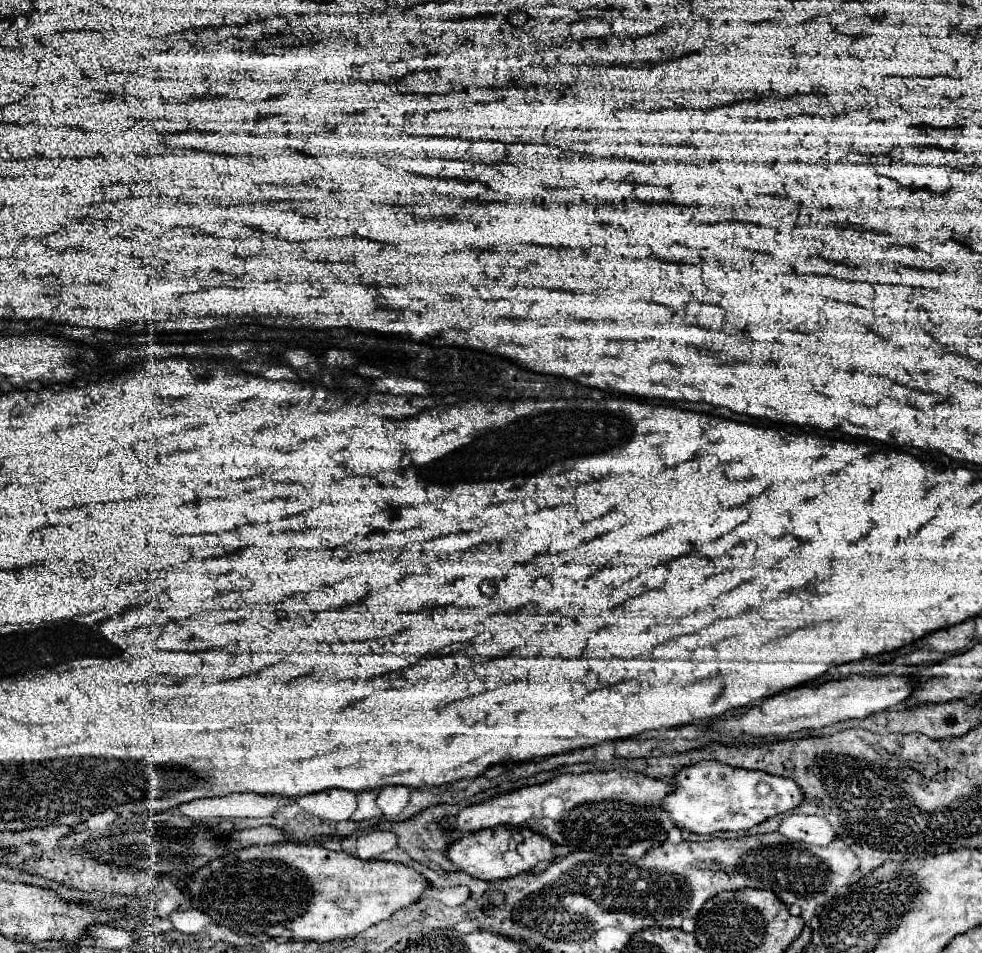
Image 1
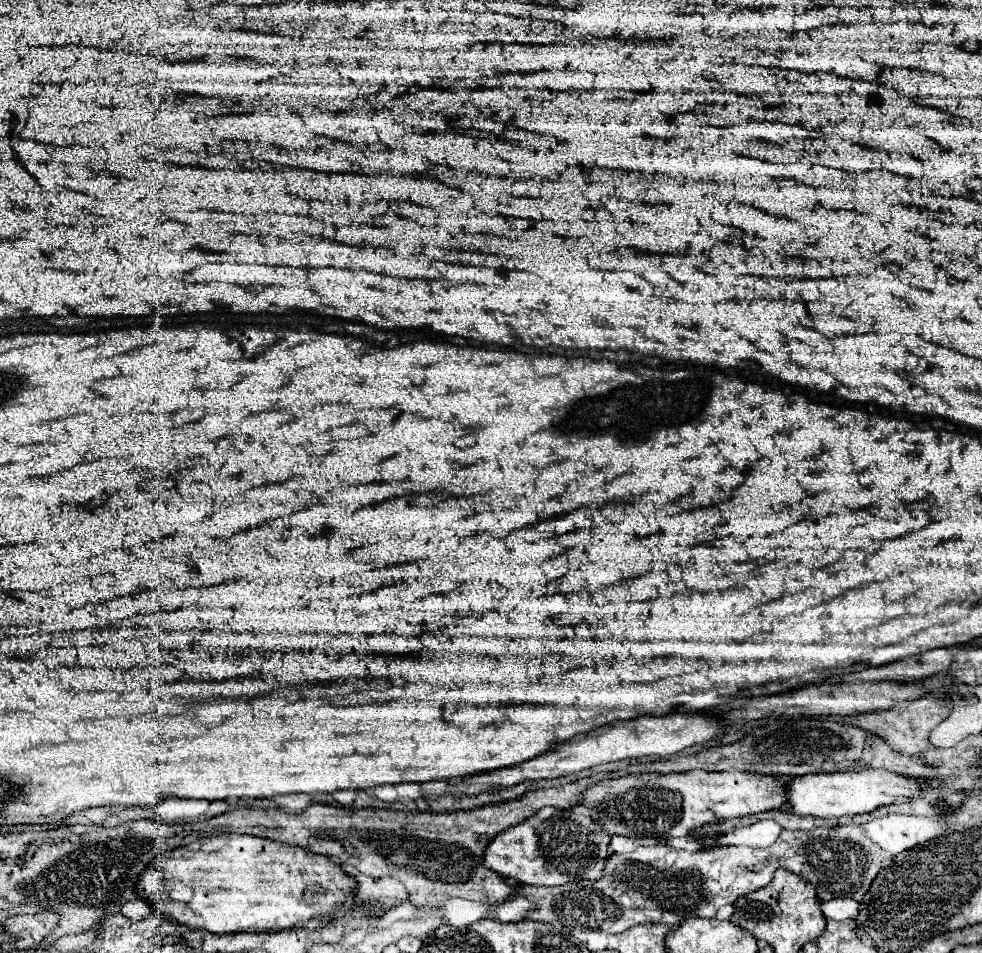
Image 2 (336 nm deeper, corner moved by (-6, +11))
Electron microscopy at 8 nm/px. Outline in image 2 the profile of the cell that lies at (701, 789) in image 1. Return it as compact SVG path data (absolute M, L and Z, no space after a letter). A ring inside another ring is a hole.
M863 769L863 771L835 771L835 773L807 773L805 777L791 777L787 783L787 803L785 811L805 817L841 817L869 813L881 805L901 803L917 797L921 783L909 781L901 775L883 769Z

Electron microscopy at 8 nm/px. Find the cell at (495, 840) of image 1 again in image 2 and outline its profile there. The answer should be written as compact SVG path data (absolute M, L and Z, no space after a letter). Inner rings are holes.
M545 807L541 813L521 821L521 825L499 833L485 849L485 865L501 877L515 879L523 885L563 885L573 879L597 879L609 857L609 841L611 837L581 807Z

